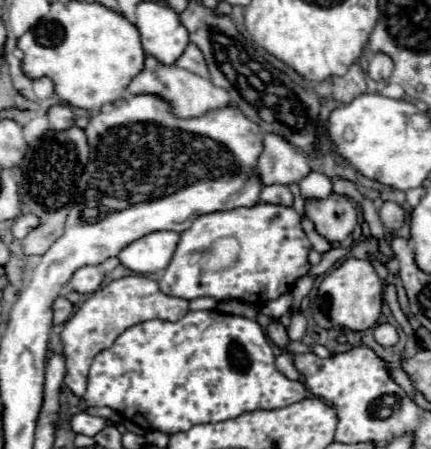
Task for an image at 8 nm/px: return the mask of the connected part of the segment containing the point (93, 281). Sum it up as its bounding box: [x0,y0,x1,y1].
[67,267,103,295]

